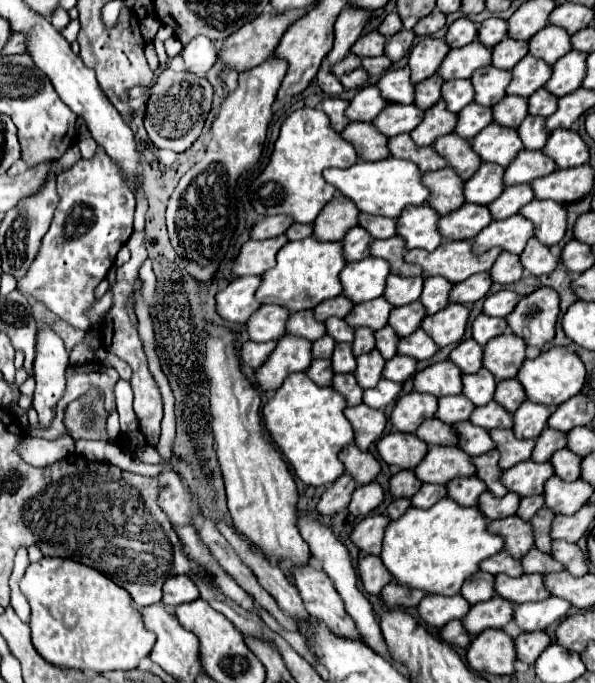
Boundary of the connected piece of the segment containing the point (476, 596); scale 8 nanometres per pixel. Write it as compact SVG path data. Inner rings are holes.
M478 572L478 574L472 574L460 594L470 602L470 604L478 604L478 602L484 602L484 600L490 600L494 596L494 576L488 574L488 572Z

